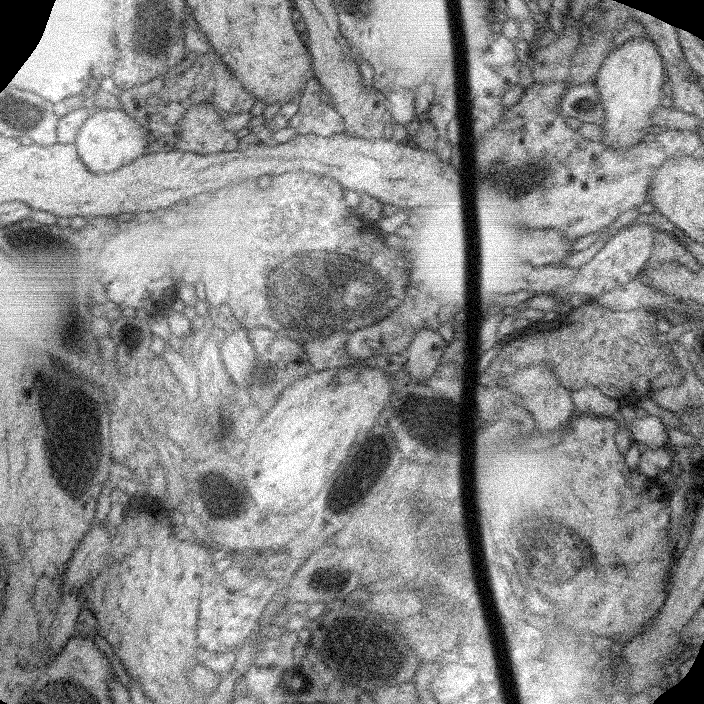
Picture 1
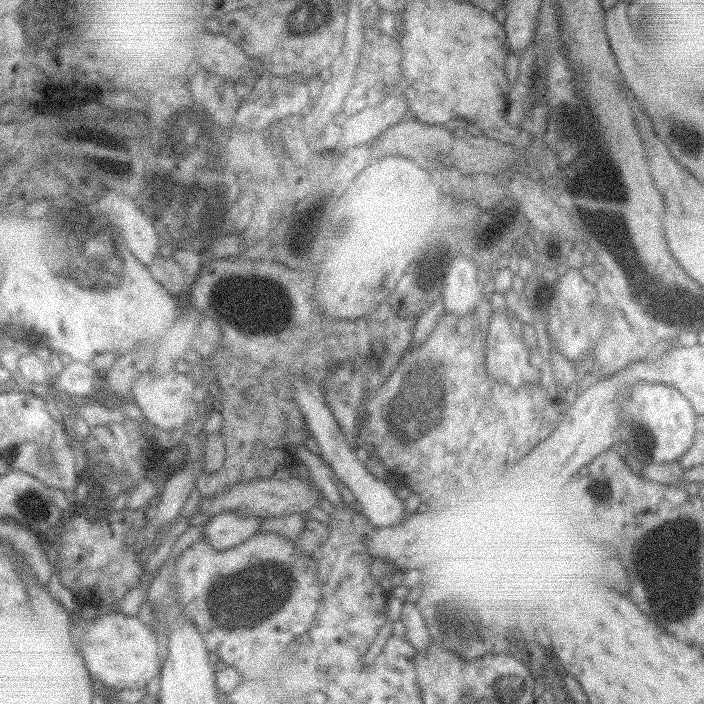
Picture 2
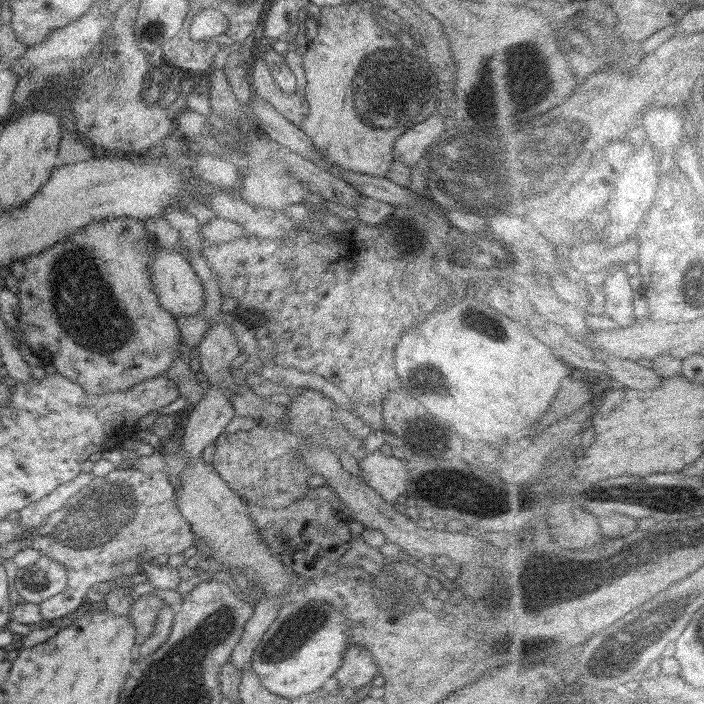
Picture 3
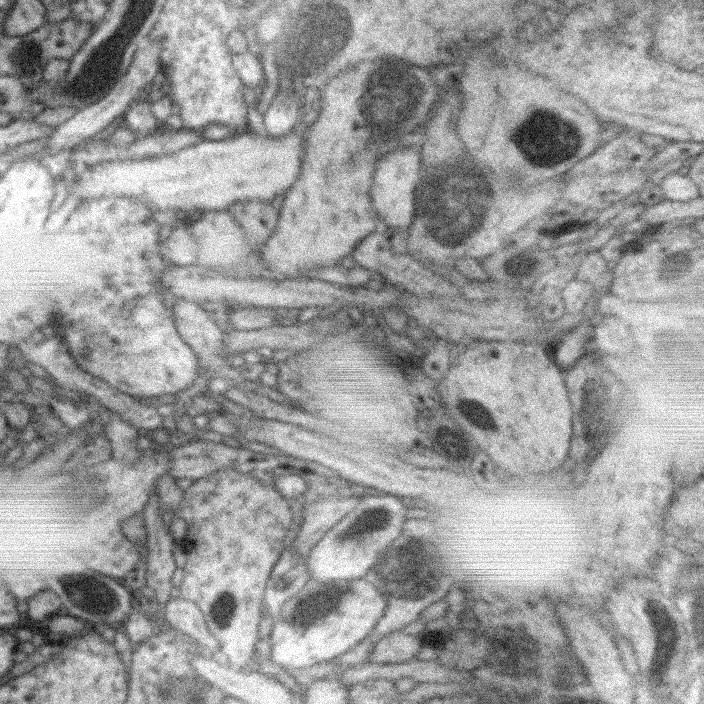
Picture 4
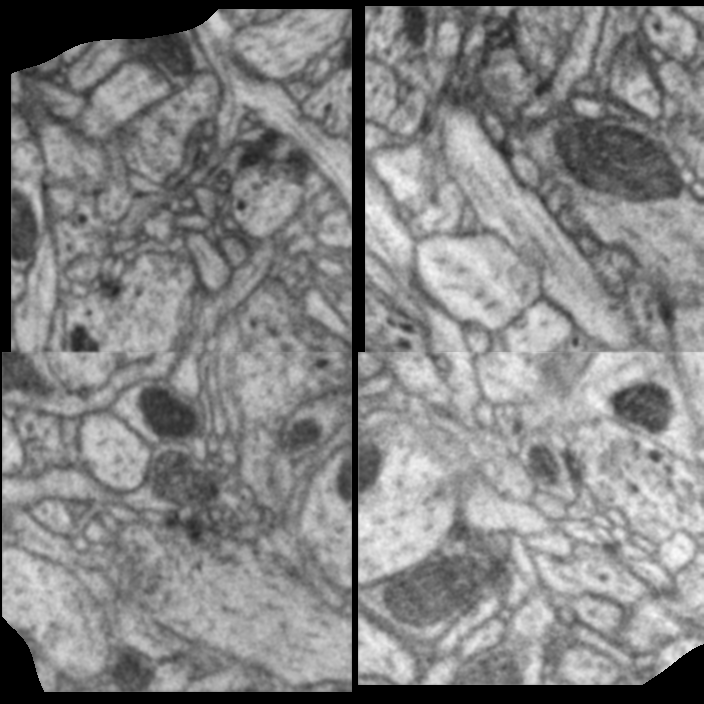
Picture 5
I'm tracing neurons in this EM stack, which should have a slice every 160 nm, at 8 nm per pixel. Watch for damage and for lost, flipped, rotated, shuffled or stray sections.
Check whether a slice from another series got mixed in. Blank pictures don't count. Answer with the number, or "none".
none

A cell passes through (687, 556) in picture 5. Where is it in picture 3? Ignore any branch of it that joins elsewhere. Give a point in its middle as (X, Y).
(669, 130)

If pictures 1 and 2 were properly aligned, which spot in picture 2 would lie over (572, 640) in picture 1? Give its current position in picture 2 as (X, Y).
(23, 180)

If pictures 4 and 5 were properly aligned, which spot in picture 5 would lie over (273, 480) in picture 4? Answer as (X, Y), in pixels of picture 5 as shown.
(183, 326)

